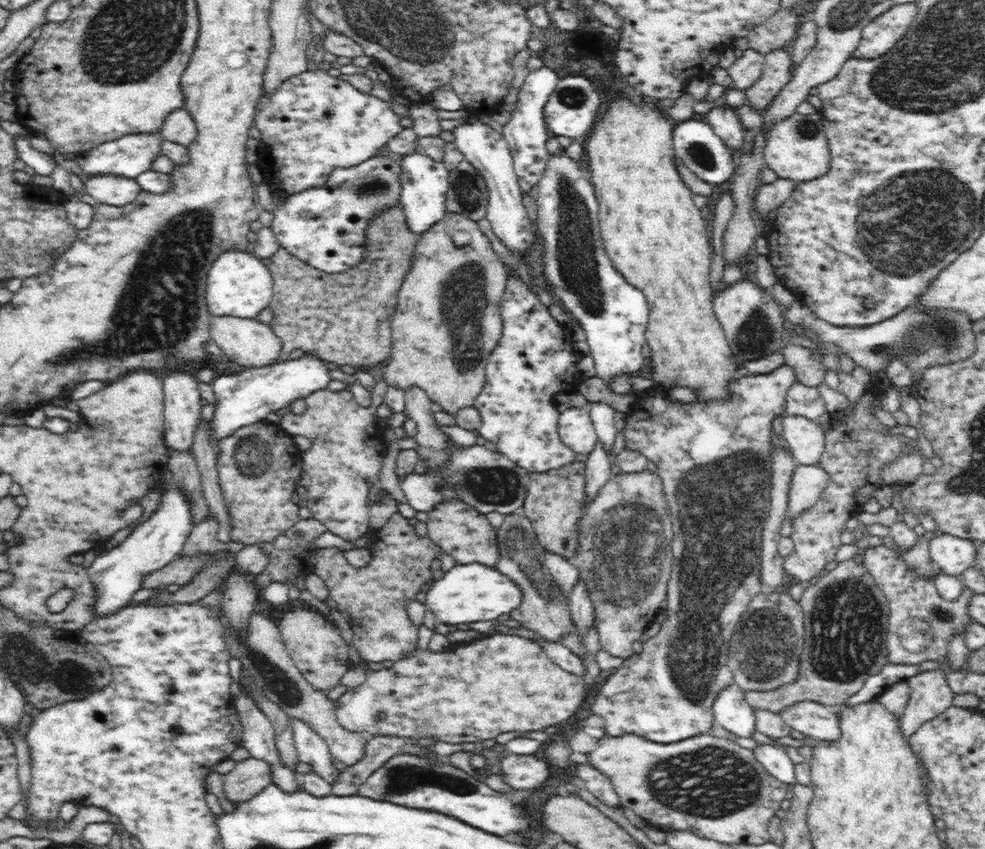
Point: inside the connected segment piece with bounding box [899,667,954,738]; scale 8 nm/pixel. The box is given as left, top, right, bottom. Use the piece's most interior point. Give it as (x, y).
(930, 695)

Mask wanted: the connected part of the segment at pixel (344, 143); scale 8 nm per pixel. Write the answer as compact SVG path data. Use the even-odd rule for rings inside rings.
M304 72L292 76L292 78L286 78L284 82L280 82L279 86L275 88L272 92L262 92L260 104L257 105L256 114L256 128L262 132L260 138L262 140L263 152L259 152L257 155L257 165L265 173L265 179L267 184L271 187L271 191L278 192L281 196L285 198L293 195L294 193L300 192L301 190L306 190L307 188L322 186L328 176L332 174L332 170L336 168L350 168L350 166L358 166L371 158L376 156L376 153L382 148L386 147L386 144L395 138L402 132L402 126L400 126L400 117L392 111L390 104L384 102L376 96L371 96L369 94L362 93L357 87L348 84L348 81L338 80L338 77L332 78L328 76L327 72Z

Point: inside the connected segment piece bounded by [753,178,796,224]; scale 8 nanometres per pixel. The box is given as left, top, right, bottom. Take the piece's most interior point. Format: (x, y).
(769, 197)

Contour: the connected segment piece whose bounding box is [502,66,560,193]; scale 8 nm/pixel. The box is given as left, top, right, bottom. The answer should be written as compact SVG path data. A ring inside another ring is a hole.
M546 66L530 71L519 88L516 110L512 113L510 121L504 126L503 138L507 141L512 154L514 172L518 176L522 193L530 192L532 186L537 184L540 178L544 176L544 172L546 172L546 164L548 164L550 156L545 147L549 137L543 115L545 105L548 103L548 99L550 99L552 91L559 80L558 75Z

